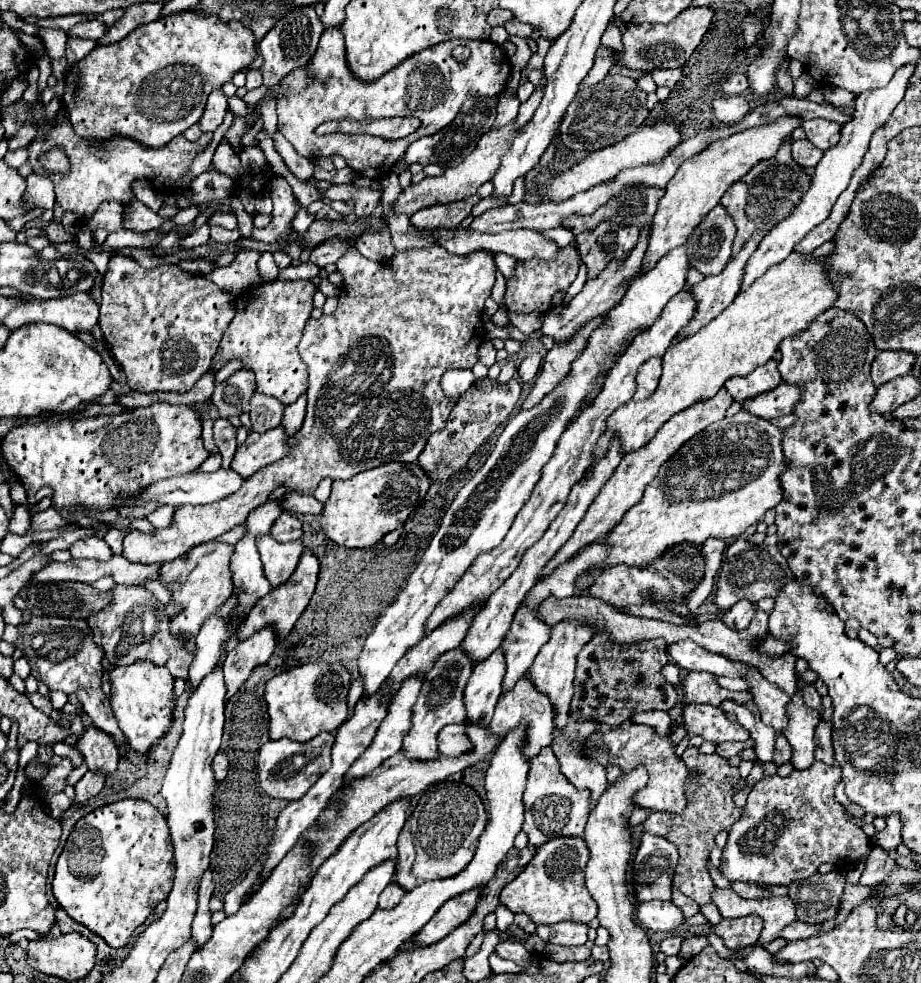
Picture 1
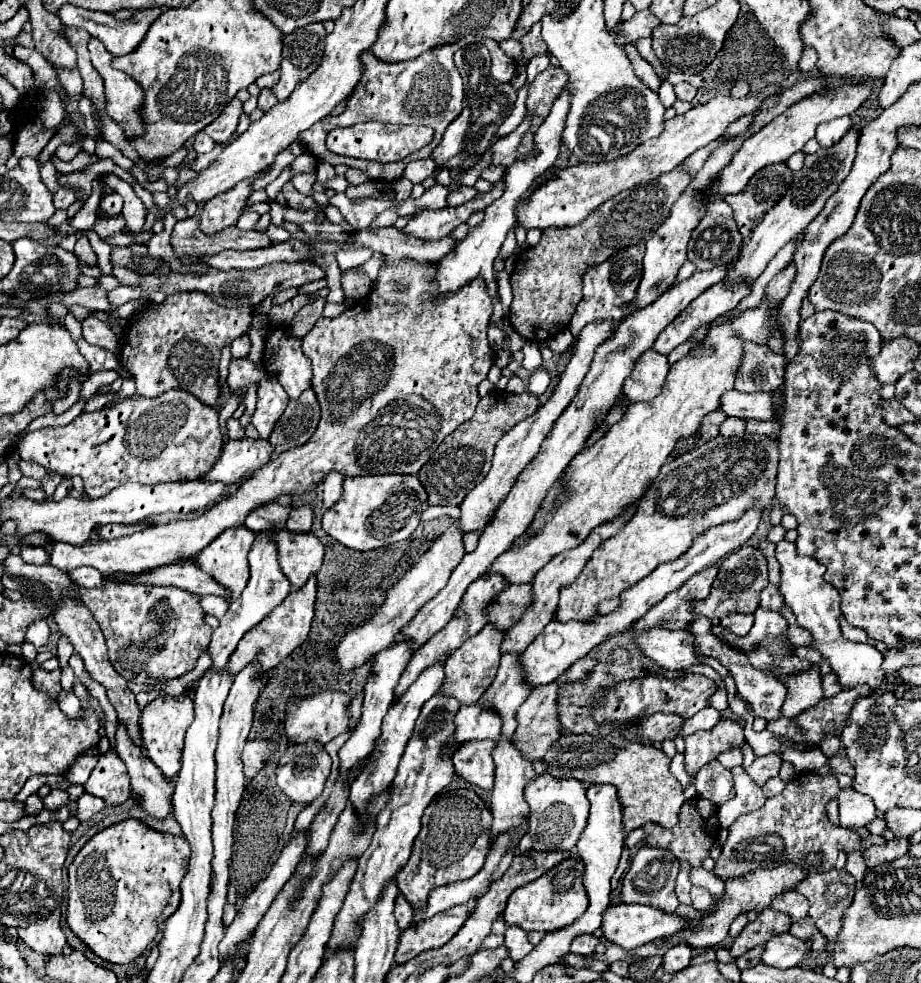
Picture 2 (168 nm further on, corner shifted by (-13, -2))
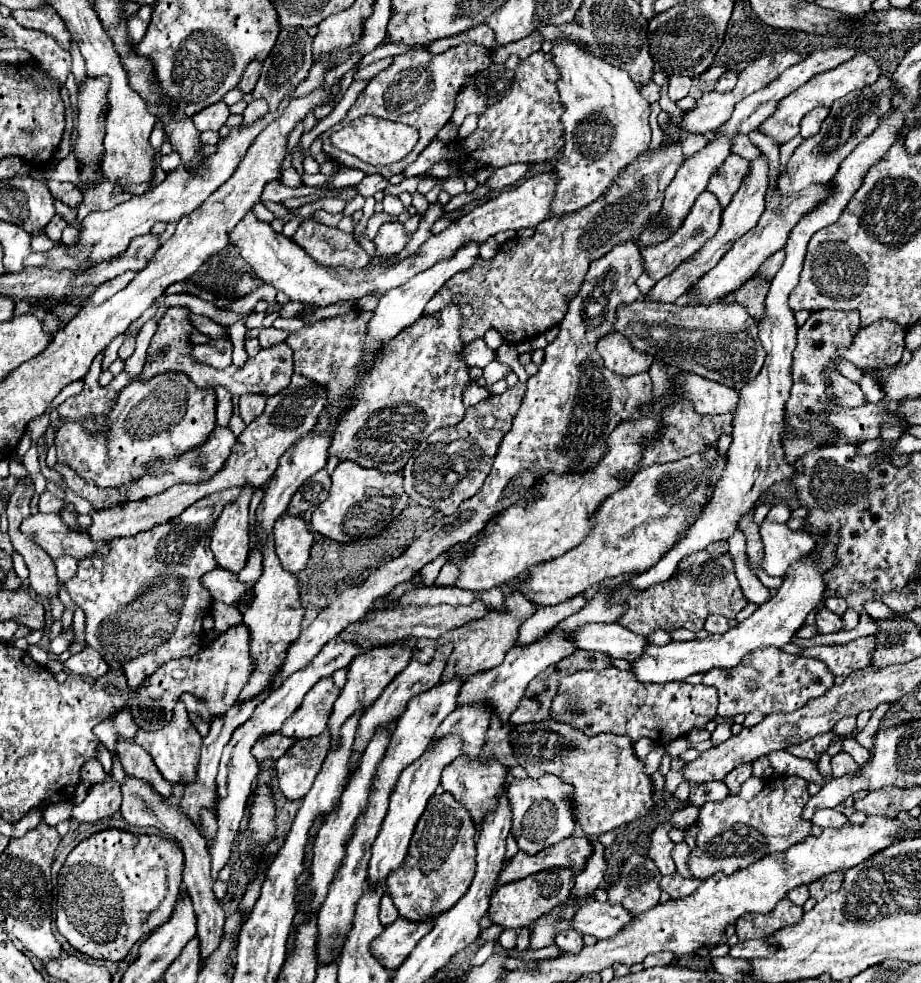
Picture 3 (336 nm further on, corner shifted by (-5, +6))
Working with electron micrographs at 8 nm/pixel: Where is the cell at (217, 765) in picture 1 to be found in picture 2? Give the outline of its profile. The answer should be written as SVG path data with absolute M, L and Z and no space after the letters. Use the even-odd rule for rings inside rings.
M252 741L247 742L242 755L243 775L247 779L253 779L257 775L257 771L265 765L265 761L269 759L273 750L267 746L267 741Z

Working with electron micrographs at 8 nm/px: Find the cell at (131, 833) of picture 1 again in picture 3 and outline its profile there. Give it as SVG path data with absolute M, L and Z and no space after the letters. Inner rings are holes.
M119 829L95 833L69 853L59 871L57 931L87 957L121 961L143 935L171 917L181 873L183 851L167 837L133 835ZM159 905L161 915L155 915Z

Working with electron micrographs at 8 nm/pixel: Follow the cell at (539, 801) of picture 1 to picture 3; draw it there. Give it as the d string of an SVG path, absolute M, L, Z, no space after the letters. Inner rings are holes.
M543 775L539 779L513 779L507 787L507 797L511 805L511 833L521 851L527 855L535 855L545 847L559 843L565 837L575 833L575 817L573 805L569 799L571 785L565 785L555 775Z

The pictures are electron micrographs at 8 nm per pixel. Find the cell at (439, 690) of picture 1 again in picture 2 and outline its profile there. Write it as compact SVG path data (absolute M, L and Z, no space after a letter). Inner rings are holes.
M435 693L435 697L431 697L423 705L421 715L415 723L415 731L413 731L413 735L405 747L405 753L401 757L395 781L391 783L391 787L393 787L391 801L377 815L377 831L373 835L369 849L359 859L359 867L357 867L355 879L349 887L349 893L343 901L341 913L335 917L333 933L325 947L323 961L331 953L335 953L335 949L355 949L355 945L359 943L361 931L363 931L365 913L369 913L375 907L383 889L391 881L395 881L397 873L409 861L413 839L417 837L417 833L421 829L423 811L427 809L431 799L455 779L455 767L451 765L451 757L447 757L447 761L439 761L439 745L443 745L443 741L447 741L447 737L451 737L451 733L455 733L455 713L459 711L459 707L461 705L459 705L459 701L455 701L455 697L443 697L443 693Z

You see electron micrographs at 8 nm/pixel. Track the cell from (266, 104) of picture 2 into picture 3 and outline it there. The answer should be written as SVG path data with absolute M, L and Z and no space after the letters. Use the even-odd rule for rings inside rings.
M255 99L251 105L247 105L247 109L245 109L245 113L243 113L243 123L245 123L245 125L253 125L259 117L263 117L265 111L267 111L267 101Z

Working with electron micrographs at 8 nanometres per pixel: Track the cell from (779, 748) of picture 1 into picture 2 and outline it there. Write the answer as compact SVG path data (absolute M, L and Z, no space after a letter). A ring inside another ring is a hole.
M769 753L769 755L765 755L765 757L757 757L757 759L753 761L753 765L747 769L747 773L749 773L749 777L761 787L761 785L765 785L767 779L779 775L781 765L783 765L781 755L779 755L779 753Z

